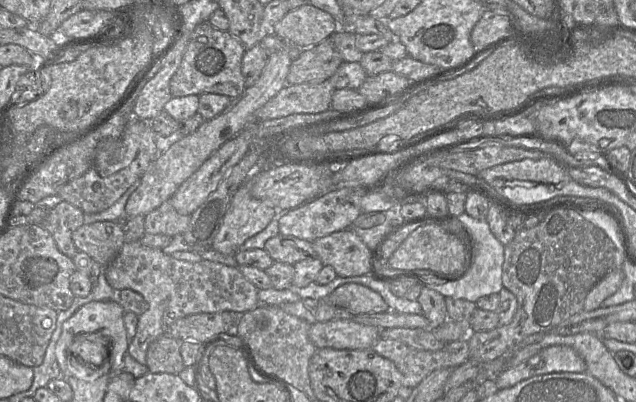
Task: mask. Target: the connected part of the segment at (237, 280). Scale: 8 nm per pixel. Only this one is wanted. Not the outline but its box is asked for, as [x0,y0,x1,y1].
[105,241,259,365]

